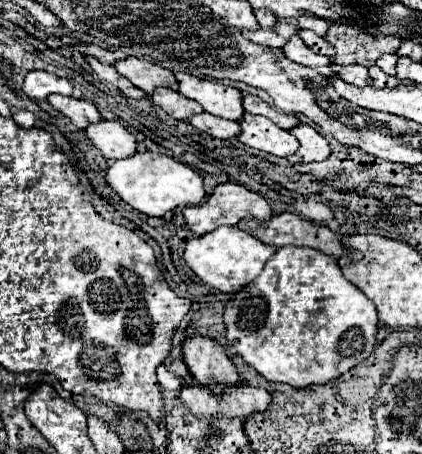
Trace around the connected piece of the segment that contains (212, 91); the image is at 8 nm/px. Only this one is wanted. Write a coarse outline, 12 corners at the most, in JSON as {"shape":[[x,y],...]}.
{"shape":[[175,72],[179,92],[205,112],[241,122],[243,94],[233,86]]}

